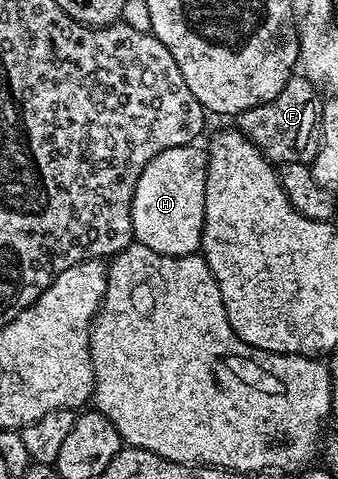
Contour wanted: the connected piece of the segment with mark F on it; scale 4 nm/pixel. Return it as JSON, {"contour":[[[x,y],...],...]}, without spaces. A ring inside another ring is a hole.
{"contour":[[[297,72],[283,84],[283,92],[255,108],[236,115],[235,126],[260,148],[274,164],[283,162],[312,163],[321,143],[321,108],[319,92],[304,74]]]}

